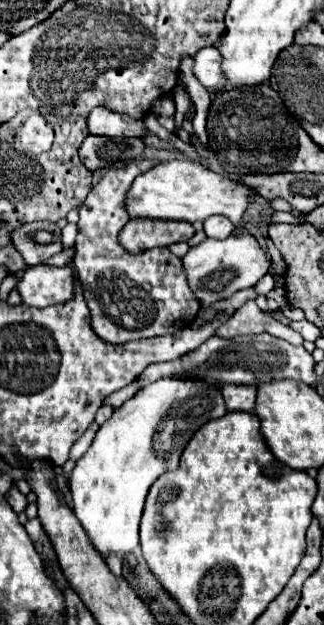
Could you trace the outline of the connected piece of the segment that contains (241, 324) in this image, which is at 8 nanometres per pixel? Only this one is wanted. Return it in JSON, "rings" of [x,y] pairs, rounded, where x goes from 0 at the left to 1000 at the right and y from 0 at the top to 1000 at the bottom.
{"rings":[[[759,482],[747,494],[735,494],[673,530],[667,536],[685,539],[735,539],[735,536],[784,536],[784,533],[833,533],[852,539],[870,539],[895,546],[901,552],[932,552],[932,536],[895,526],[889,520],[870,520],[864,514],[846,514],[821,507],[784,482]]]}

